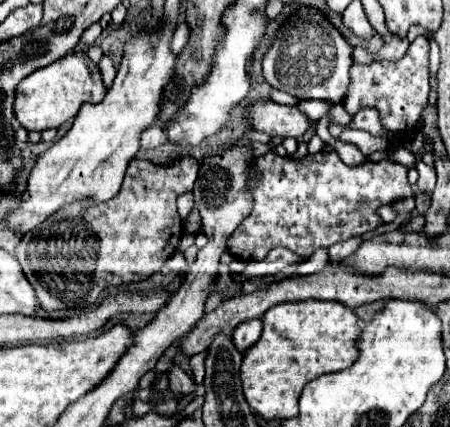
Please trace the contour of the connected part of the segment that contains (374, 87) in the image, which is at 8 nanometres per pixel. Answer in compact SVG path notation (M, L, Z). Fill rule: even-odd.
M417 37L409 45L407 55L401 61L395 61L395 63L373 61L369 65L355 63L349 71L349 77L351 77L349 91L343 99L343 107L347 115L353 117L359 109L373 107L379 111L379 121L389 131L389 135L407 141L411 139L413 133L417 133L421 113L427 107L427 97L429 97L429 41L427 37Z

